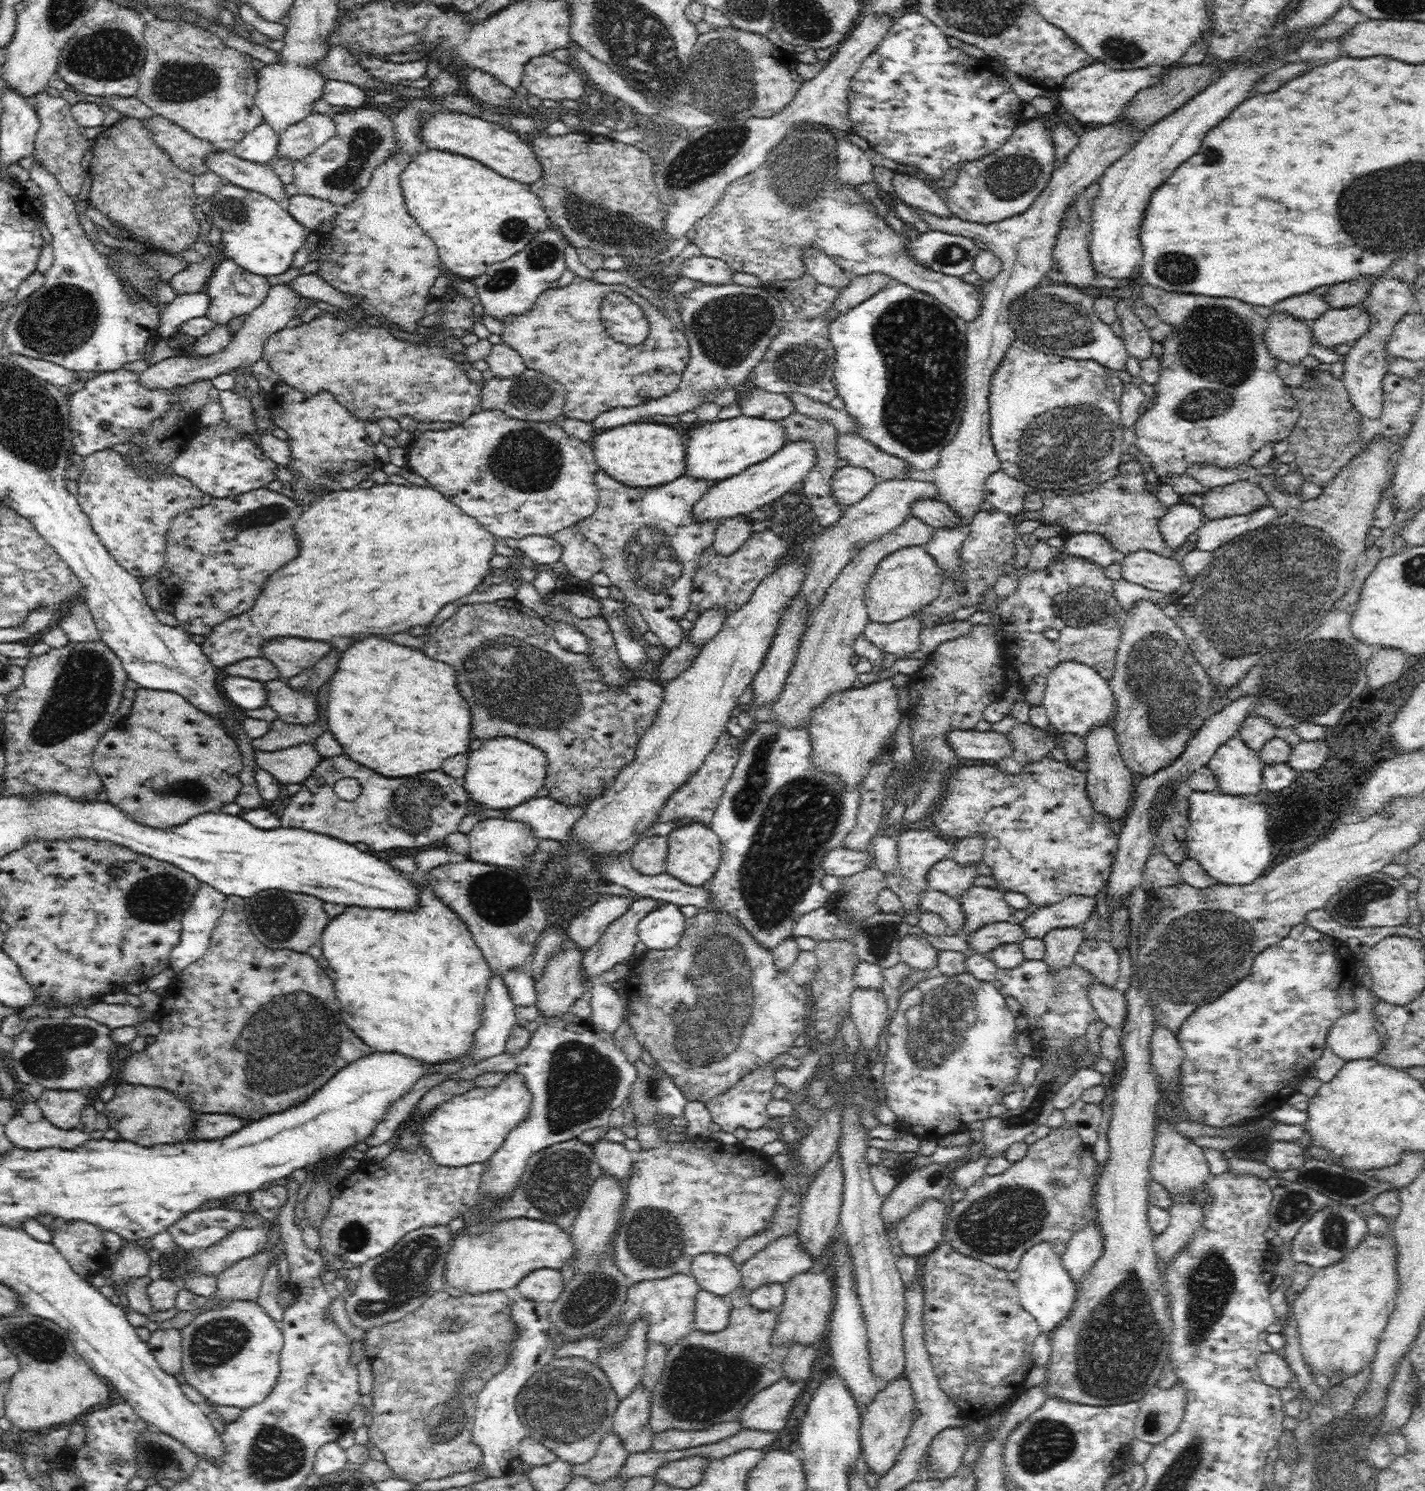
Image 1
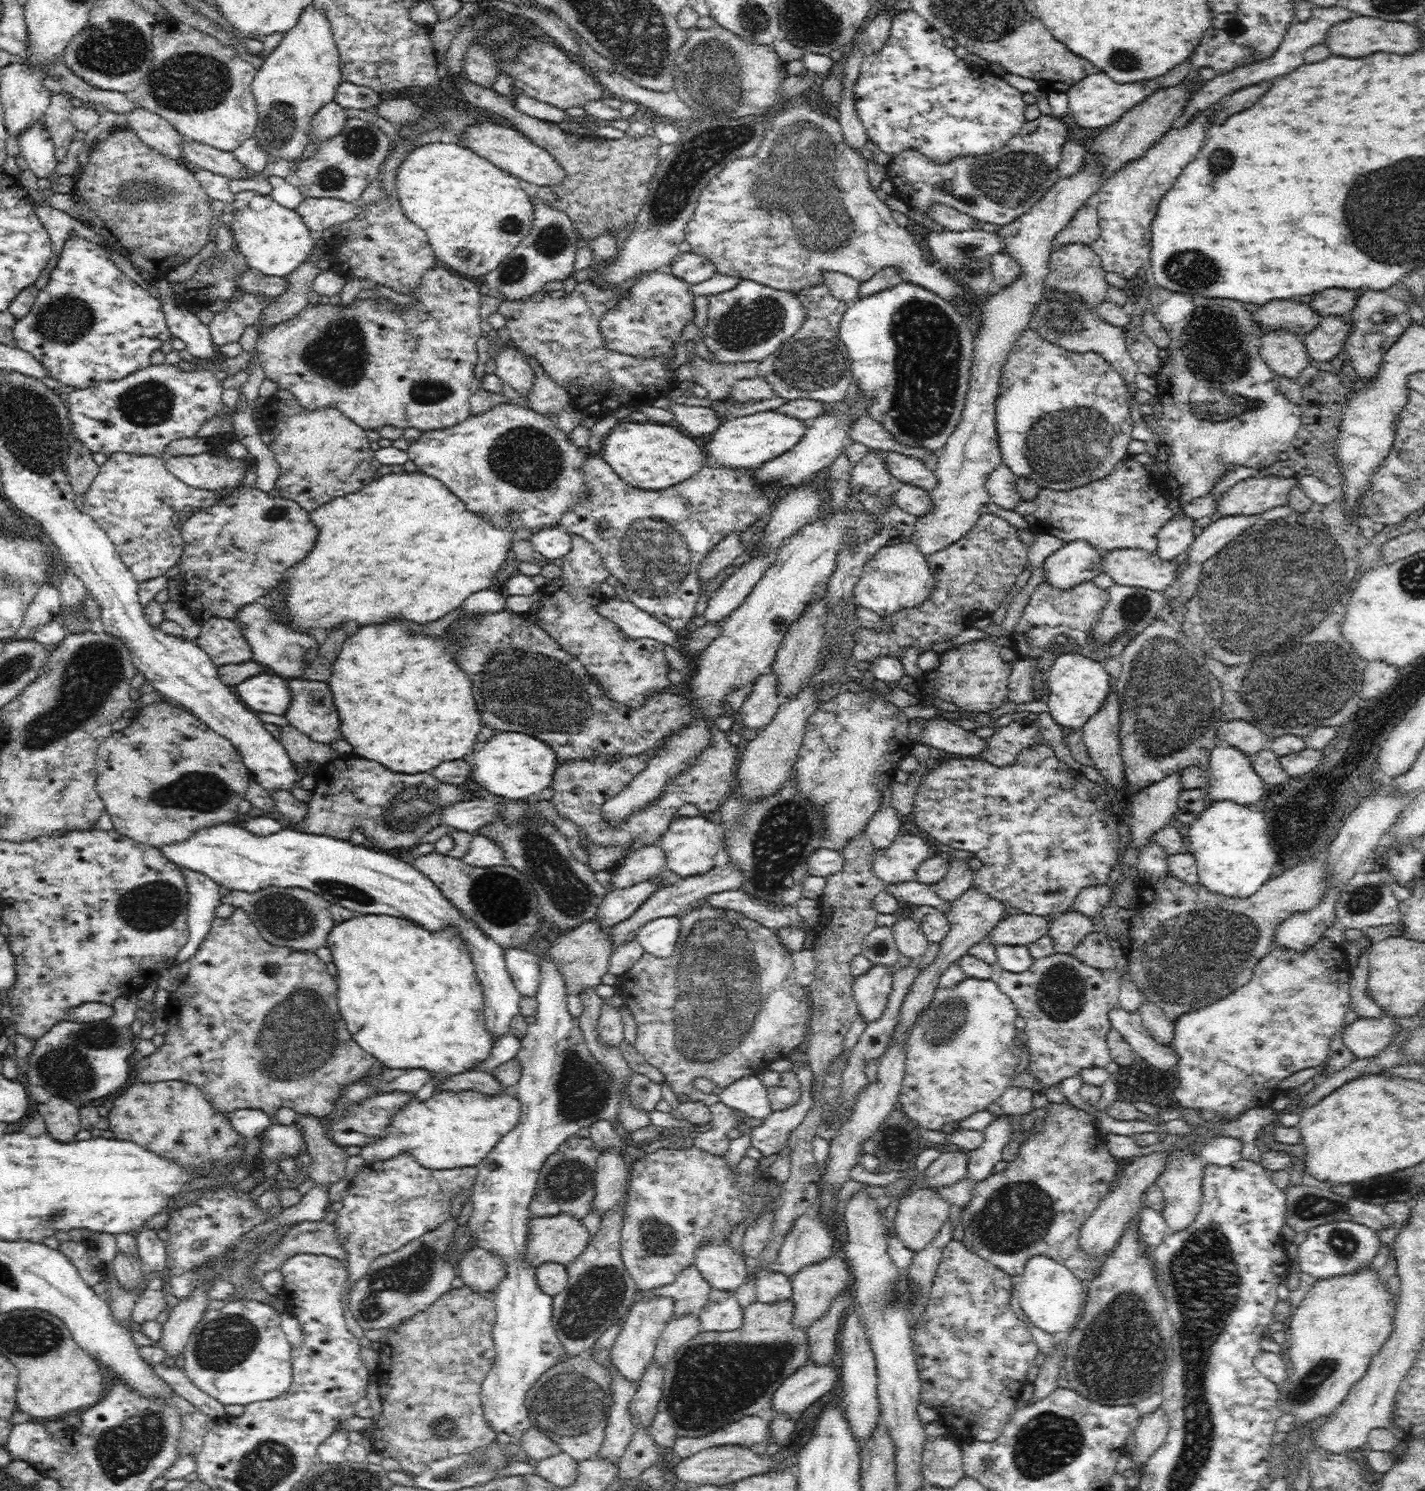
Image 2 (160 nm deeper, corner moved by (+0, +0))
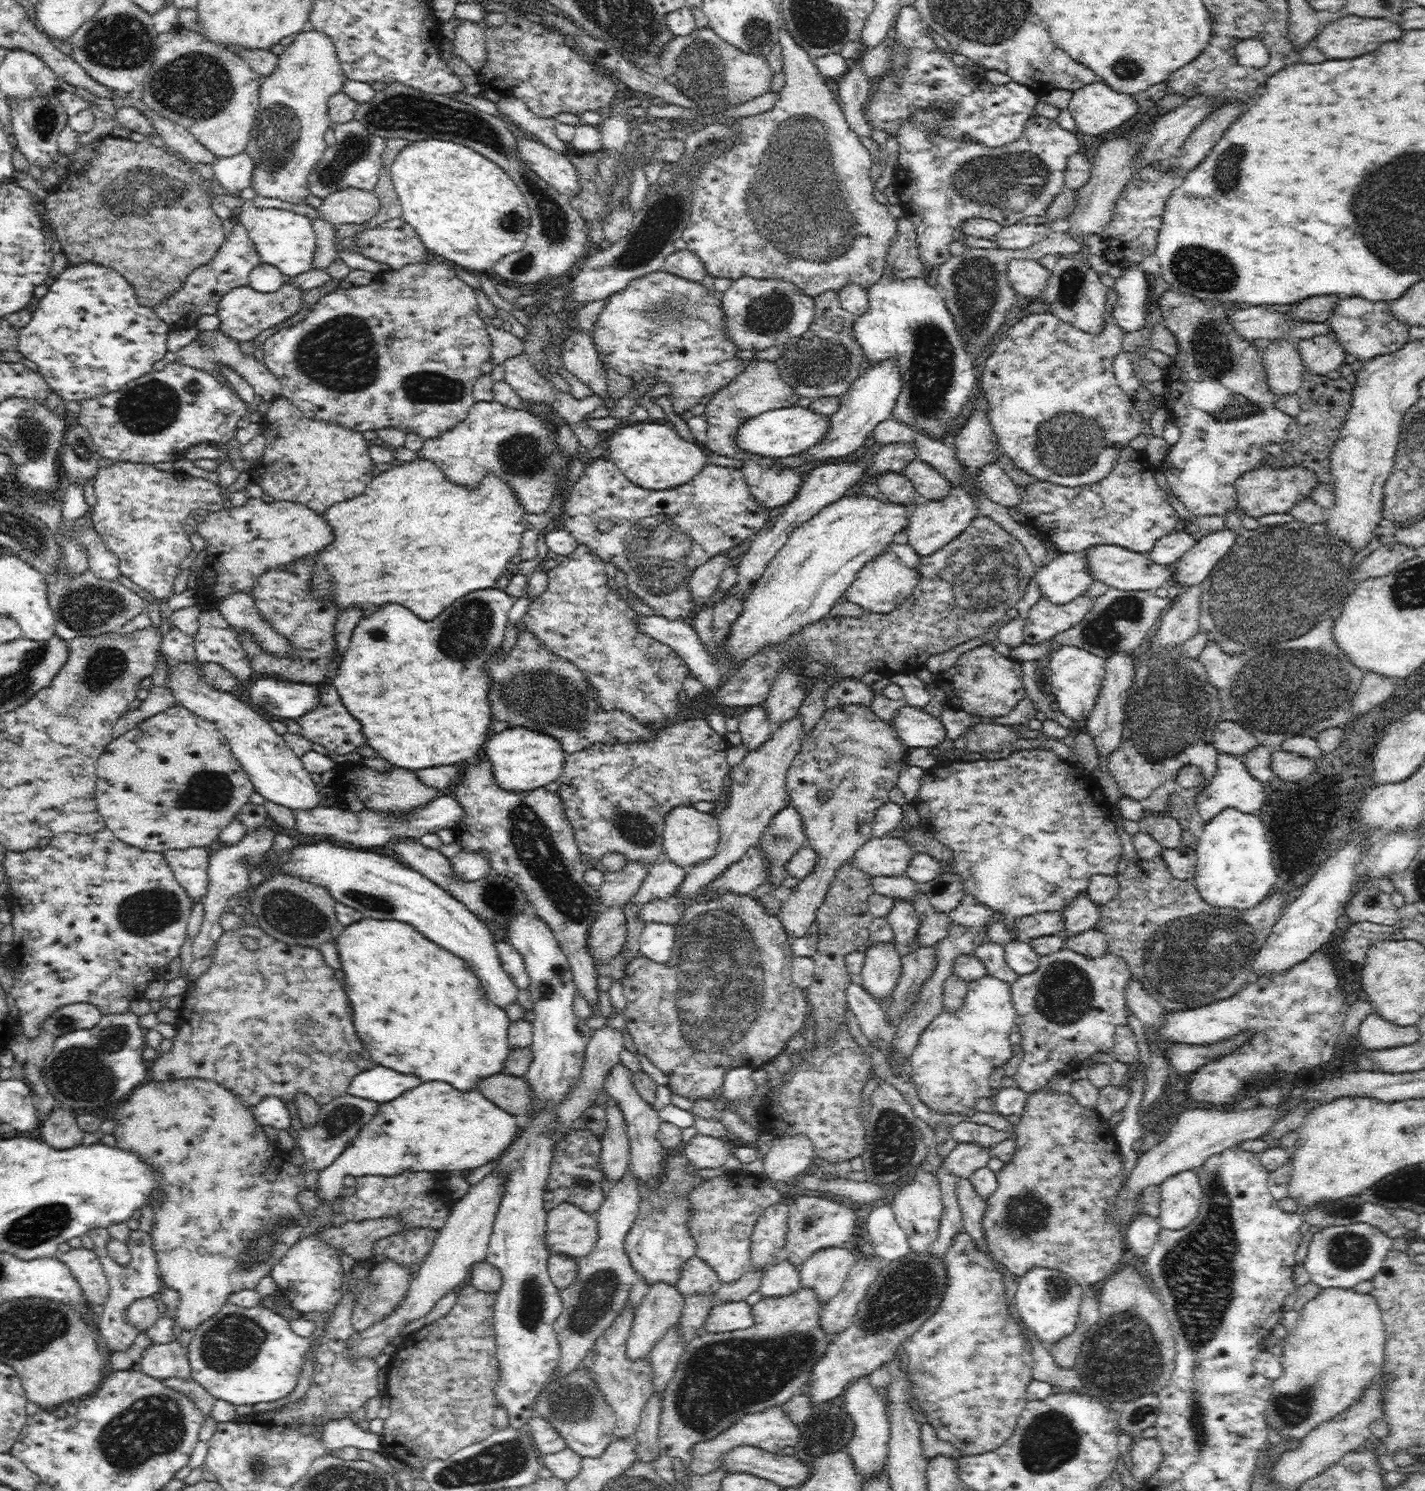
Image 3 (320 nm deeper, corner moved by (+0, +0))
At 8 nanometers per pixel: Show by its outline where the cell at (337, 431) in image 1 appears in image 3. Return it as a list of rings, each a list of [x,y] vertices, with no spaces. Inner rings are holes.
[[[285,397],[278,398],[270,403],[270,408],[268,412],[262,416],[260,422],[261,431],[264,437],[266,437],[266,446],[265,451],[261,458],[254,463],[252,468],[248,471],[250,476],[251,484],[259,484],[266,495],[270,495],[275,502],[289,501],[294,503],[304,504],[307,508],[314,510],[314,512],[319,515],[324,515],[334,504],[339,504],[346,500],[351,500],[354,496],[360,496],[364,492],[365,488],[372,482],[374,478],[374,467],[375,462],[372,460],[372,457],[369,453],[369,446],[367,440],[364,439],[362,433],[354,431],[353,429],[346,428],[342,425],[336,423],[328,423],[324,420],[310,420],[307,416],[304,416],[302,412],[299,412],[297,407],[294,404],[290,403]]]

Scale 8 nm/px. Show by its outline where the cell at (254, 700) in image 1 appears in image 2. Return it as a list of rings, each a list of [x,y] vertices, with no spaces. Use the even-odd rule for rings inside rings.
[[[264,672],[236,684],[239,699],[255,712],[284,715],[290,704],[288,679]]]

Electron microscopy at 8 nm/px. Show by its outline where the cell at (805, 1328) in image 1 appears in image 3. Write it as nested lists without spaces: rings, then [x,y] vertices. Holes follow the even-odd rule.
[[[823,1248],[798,1266],[800,1286],[814,1289],[820,1305],[824,1305],[840,1292],[855,1263],[854,1254],[848,1248]]]

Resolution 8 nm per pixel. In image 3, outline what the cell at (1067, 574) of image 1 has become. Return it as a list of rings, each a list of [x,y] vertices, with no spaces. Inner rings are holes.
[[[1040,596],[1030,608],[1024,625],[1025,644],[1042,644],[1078,624],[1092,608],[1095,598],[1077,596],[1068,604],[1054,604]]]

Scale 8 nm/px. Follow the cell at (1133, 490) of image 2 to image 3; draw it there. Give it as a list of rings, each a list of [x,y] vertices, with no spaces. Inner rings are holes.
[[[1127,446],[1119,452],[1112,472],[1098,482],[1070,488],[1035,478],[1028,486],[1018,485],[1021,500],[1016,508],[1026,516],[1027,523],[1047,540],[1051,540],[1061,553],[1084,554],[1090,547],[1111,544],[1148,554],[1157,540],[1174,532],[1174,526],[1179,520],[1179,515],[1172,508],[1166,492],[1157,485],[1155,473],[1155,466],[1150,462],[1146,451],[1134,450]]]

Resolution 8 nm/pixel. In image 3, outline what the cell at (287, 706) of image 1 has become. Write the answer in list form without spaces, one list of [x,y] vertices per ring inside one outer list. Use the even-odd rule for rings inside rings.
[[[332,682],[319,683],[315,686],[318,687],[318,704],[316,708],[300,716],[297,721],[300,725],[300,734],[311,740],[317,748],[325,751],[331,758],[344,760],[357,757],[358,748],[366,744],[366,738],[362,736],[362,724],[358,724],[354,716],[350,716]]]

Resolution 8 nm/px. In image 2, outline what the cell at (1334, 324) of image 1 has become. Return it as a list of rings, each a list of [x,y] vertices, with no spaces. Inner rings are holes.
[[[1324,316],[1303,341],[1311,359],[1329,362],[1340,354],[1348,340],[1351,324],[1343,316]]]

